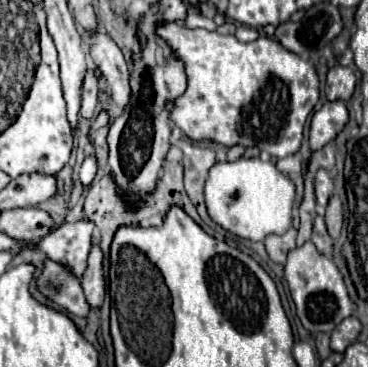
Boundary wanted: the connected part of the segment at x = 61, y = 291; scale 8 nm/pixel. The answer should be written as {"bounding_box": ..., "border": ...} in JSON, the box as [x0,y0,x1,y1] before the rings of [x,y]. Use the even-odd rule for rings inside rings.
{"bounding_box":[37,261,89,317],"border":[[[53,261],[45,263],[45,269],[37,279],[37,287],[55,305],[67,309],[77,317],[87,317],[89,305],[85,301],[79,279],[59,263]]]}

